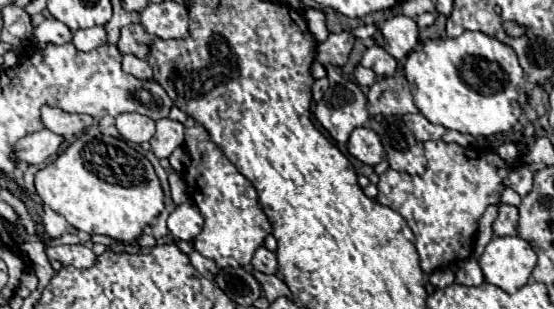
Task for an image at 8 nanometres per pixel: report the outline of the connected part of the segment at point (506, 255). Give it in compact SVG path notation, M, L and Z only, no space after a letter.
M519 235L493 237L479 257L485 281L501 287L507 293L523 287L537 263L537 253Z

